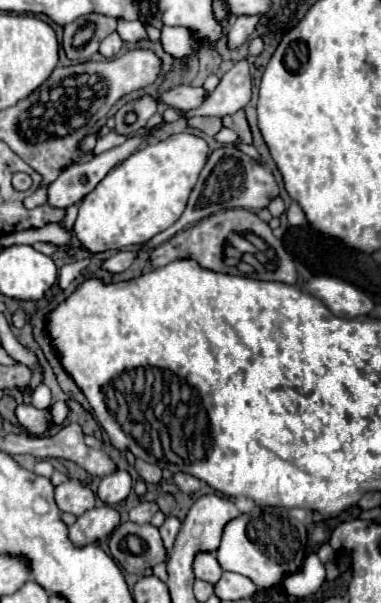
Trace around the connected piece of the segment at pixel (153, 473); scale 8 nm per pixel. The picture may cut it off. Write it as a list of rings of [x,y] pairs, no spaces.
[[[137,459],[135,463],[135,469],[139,473],[139,477],[145,481],[145,483],[159,483],[161,481],[161,469],[157,465],[151,465],[151,463],[145,463],[141,459]]]

